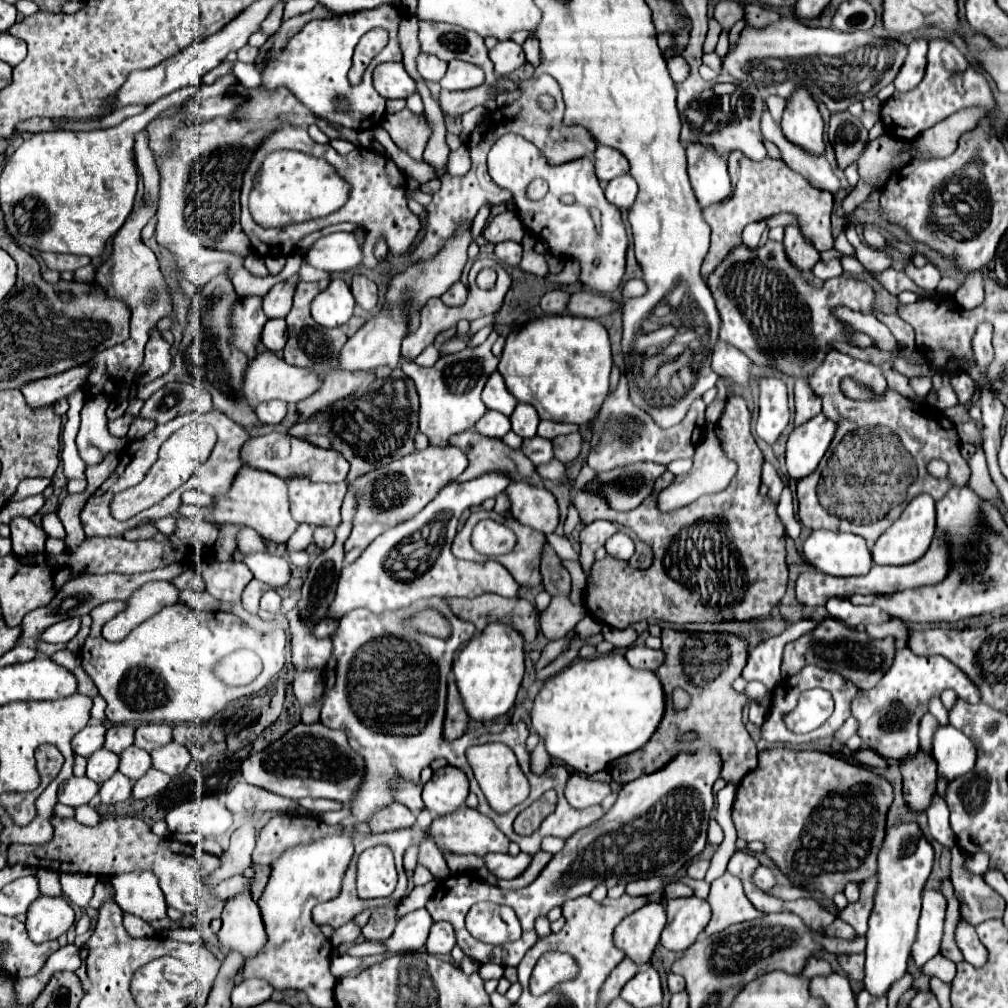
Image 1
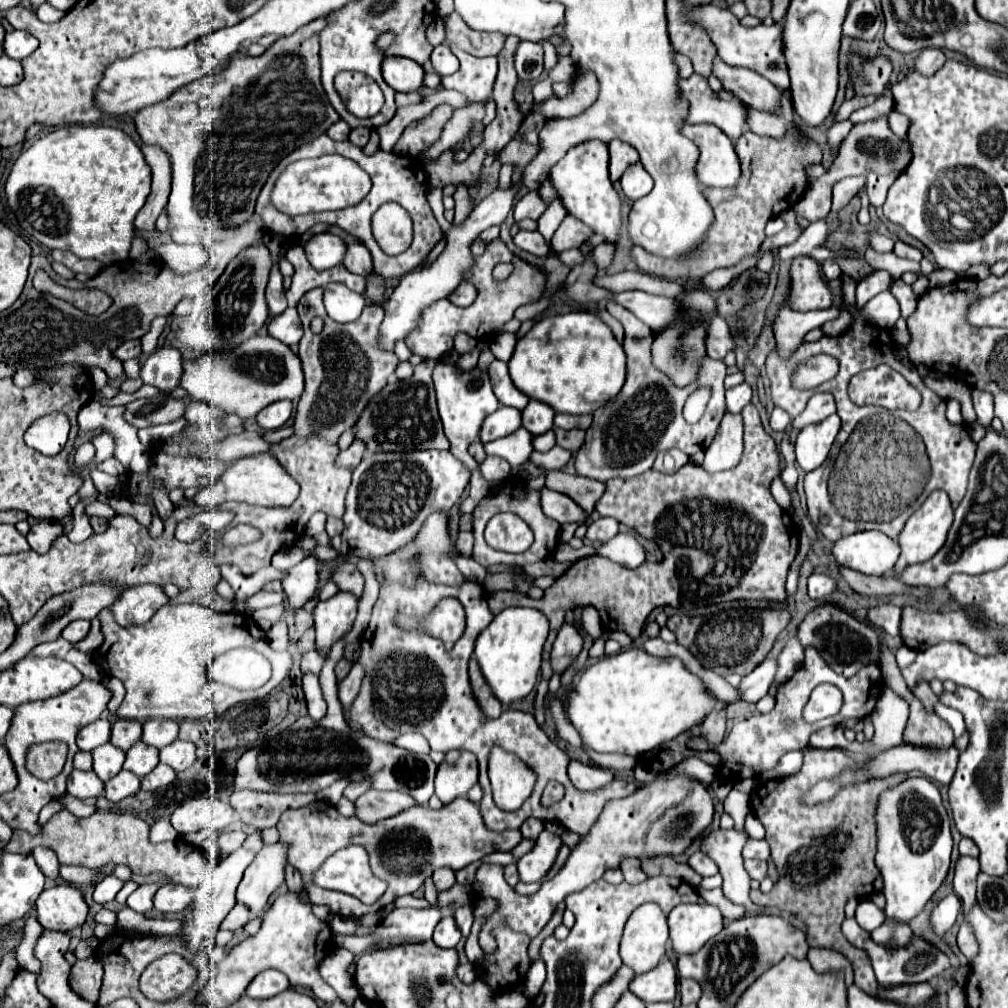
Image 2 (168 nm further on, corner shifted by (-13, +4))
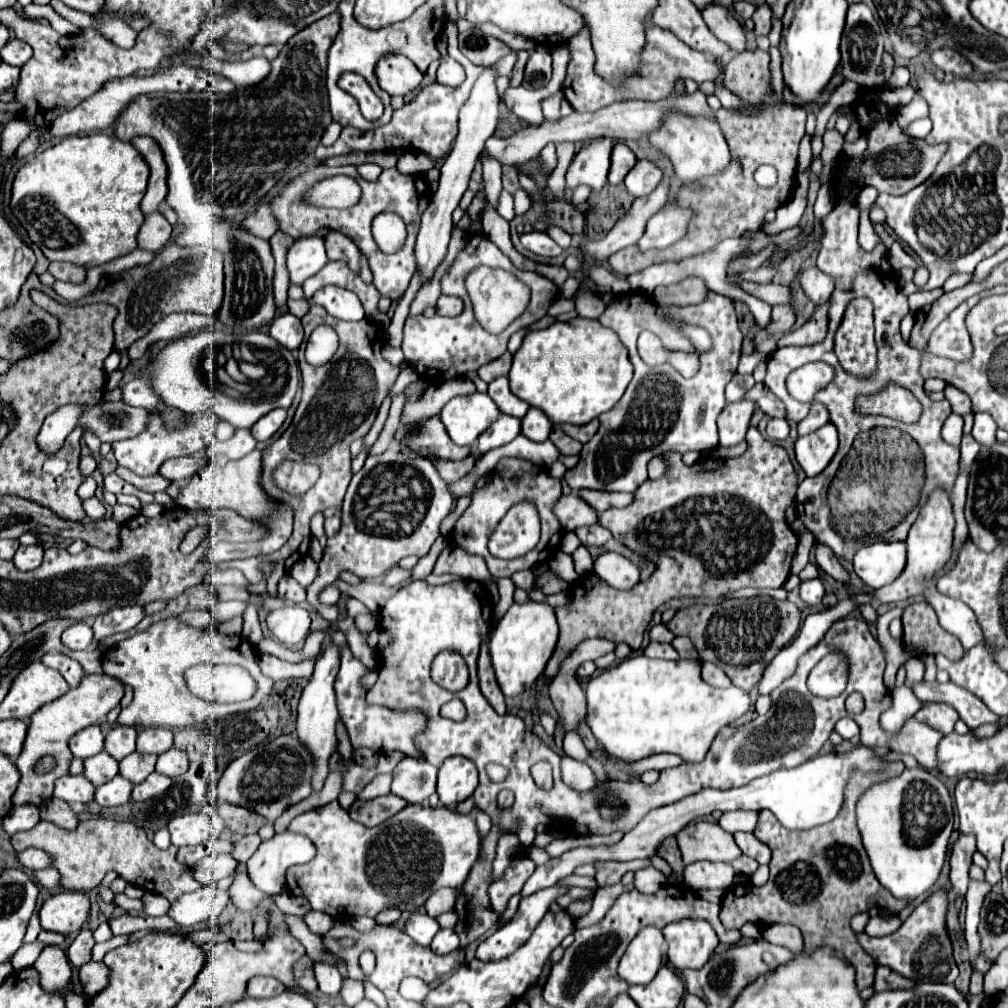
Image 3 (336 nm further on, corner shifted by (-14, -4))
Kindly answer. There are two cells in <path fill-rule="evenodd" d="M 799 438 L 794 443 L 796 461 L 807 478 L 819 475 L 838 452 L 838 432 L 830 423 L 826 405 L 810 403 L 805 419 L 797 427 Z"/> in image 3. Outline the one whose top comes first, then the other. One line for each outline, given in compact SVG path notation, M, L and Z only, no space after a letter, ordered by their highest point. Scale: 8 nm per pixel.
M812 402L810 403L810 410L808 410L807 416L798 424L798 434L799 436L810 435L810 433L817 431L817 429L827 423L830 423L830 413L828 413L826 405Z
M827 423L810 435L799 436L794 443L796 461L807 478L819 475L838 452L838 432L835 425Z

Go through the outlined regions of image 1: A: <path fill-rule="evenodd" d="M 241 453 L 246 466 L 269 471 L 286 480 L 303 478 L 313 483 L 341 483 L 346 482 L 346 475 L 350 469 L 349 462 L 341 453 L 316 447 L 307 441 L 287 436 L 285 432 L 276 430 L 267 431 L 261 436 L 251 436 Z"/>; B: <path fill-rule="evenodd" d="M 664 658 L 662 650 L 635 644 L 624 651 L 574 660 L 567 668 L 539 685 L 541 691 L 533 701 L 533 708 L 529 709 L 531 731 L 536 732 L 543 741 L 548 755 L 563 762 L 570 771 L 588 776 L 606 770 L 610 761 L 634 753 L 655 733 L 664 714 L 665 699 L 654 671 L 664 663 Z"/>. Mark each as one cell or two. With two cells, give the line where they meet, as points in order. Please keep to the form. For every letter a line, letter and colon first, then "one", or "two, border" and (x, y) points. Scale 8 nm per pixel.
A: one
B: two, border (623, 651), (625, 659), (634, 668), (653, 671)

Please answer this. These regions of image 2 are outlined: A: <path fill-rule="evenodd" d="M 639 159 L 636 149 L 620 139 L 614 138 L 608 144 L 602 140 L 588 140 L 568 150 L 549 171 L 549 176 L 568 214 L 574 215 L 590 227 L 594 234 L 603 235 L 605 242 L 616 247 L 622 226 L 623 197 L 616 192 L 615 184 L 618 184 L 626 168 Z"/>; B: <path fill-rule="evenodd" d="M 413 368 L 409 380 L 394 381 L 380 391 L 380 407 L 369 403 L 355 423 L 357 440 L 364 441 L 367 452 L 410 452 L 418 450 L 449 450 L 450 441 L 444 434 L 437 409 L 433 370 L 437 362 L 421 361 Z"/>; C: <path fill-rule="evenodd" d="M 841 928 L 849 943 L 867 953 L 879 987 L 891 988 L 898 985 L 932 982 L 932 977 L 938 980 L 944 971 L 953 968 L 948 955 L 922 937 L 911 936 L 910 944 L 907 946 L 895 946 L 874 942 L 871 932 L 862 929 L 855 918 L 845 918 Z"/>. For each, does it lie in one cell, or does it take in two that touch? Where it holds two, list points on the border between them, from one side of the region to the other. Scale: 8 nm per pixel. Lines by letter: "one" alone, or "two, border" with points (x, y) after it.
A: two, border (607, 144), (608, 175), (615, 183)
B: one
C: one

